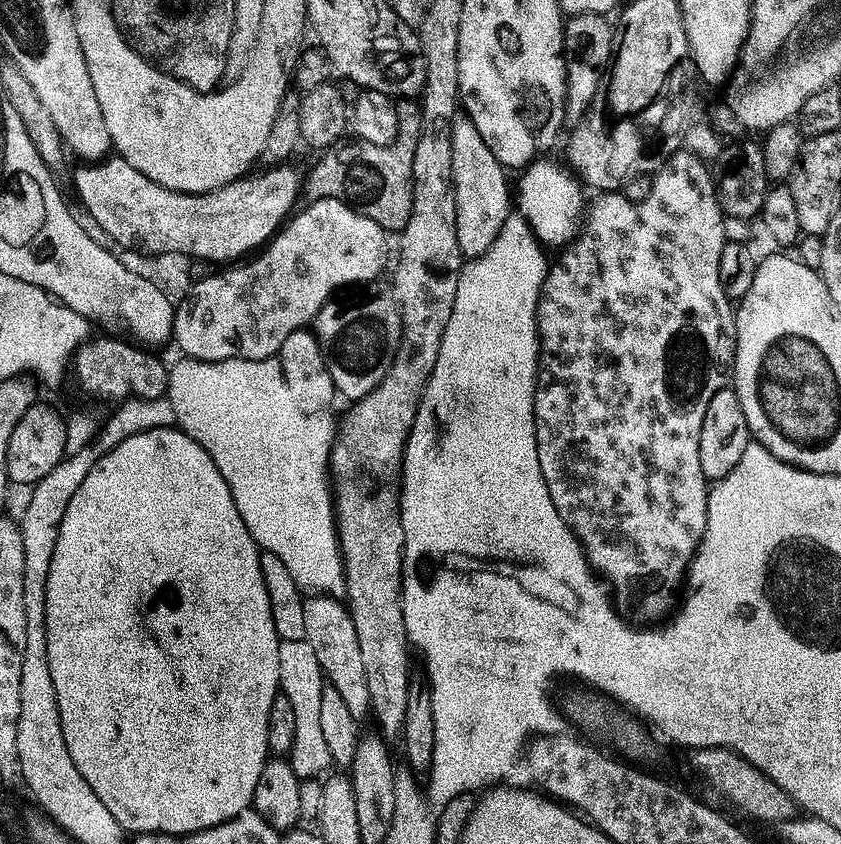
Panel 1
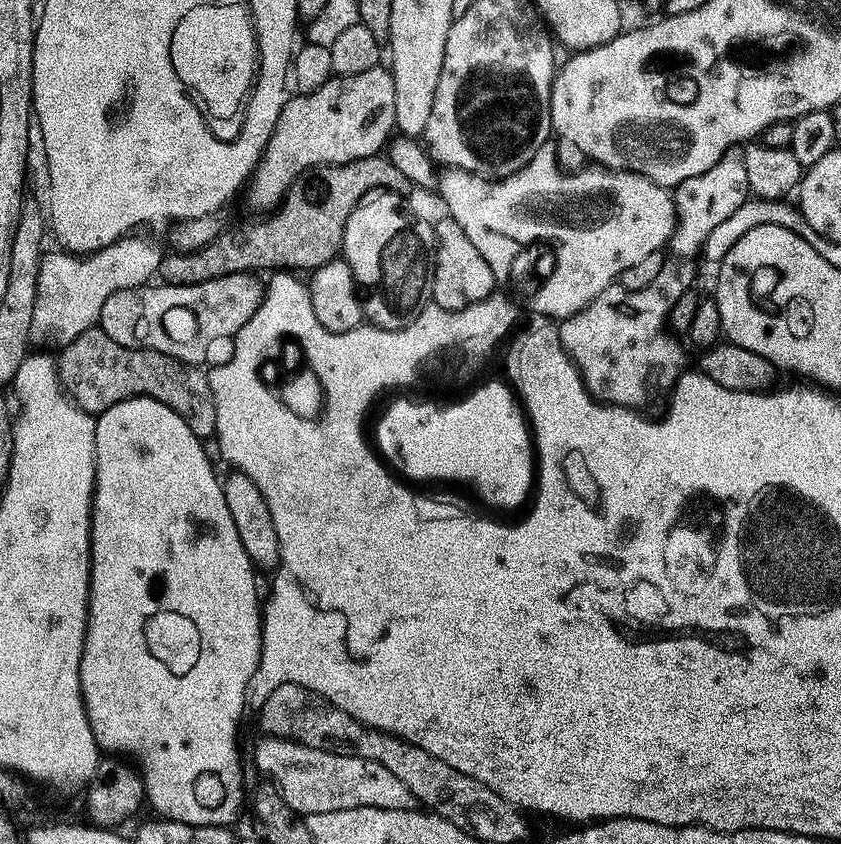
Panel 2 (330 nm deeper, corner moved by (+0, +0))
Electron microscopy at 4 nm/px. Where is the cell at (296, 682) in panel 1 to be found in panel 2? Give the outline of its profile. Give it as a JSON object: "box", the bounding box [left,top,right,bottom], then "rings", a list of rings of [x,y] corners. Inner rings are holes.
{"box":[256,739,418,818],"rings":[[[261,739],[256,748],[256,768],[280,791],[293,812],[307,818],[314,814],[334,814],[338,810],[377,808],[411,812],[418,801],[386,766],[351,754],[333,754],[307,748],[292,740]]]}

